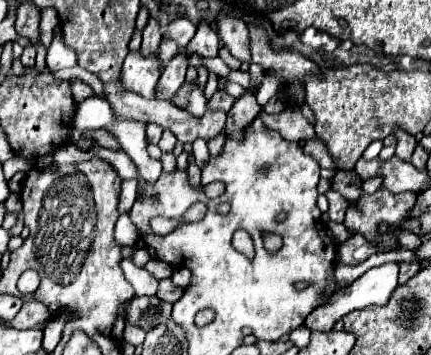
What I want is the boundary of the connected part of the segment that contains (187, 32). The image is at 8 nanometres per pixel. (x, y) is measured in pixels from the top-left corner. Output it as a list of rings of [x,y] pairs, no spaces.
[[[175,20],[163,30],[163,38],[175,40],[179,48],[185,48],[193,36],[195,36],[195,26],[189,20]]]

